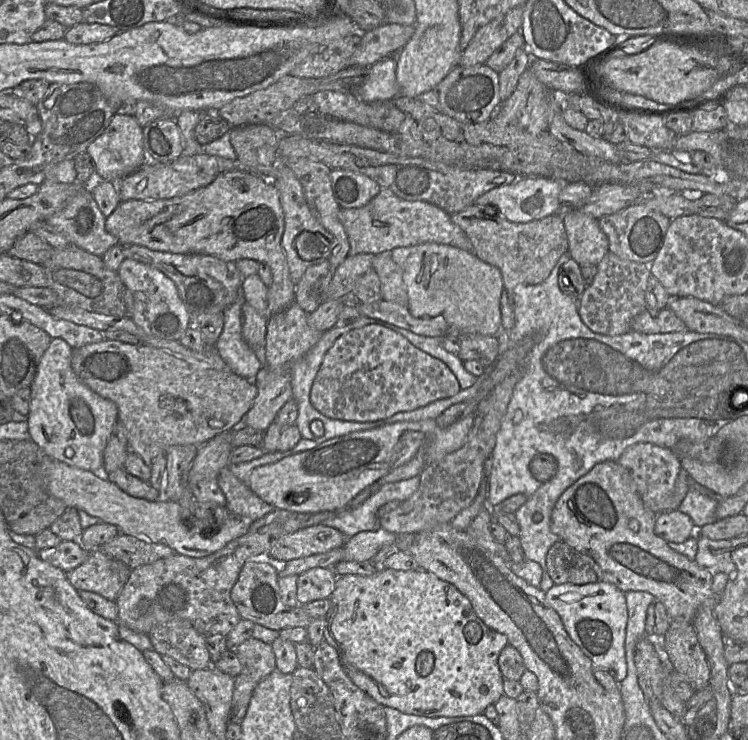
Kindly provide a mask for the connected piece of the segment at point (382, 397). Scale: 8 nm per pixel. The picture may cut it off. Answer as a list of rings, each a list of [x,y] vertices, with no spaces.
[[[369,324],[341,335],[326,352],[311,387],[310,402],[332,419],[374,422],[450,398],[460,390],[456,376],[443,361],[418,349],[401,334],[378,324]]]

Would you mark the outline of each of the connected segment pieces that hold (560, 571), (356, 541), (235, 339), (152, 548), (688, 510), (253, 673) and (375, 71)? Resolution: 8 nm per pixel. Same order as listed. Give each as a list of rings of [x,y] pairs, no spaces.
[[[563,541],[555,542],[548,550],[546,555],[546,568],[550,578],[556,585],[585,585],[599,581],[596,572],[582,555]]]
[[[381,527],[374,531],[362,531],[347,538],[343,544],[343,561],[371,561],[383,547],[394,545],[397,535]]]
[[[240,289],[236,300],[223,311],[223,330],[214,347],[232,372],[254,380],[262,363],[242,335],[241,309],[244,302]]]
[[[119,533],[97,549],[111,558],[122,561],[131,569],[176,554],[164,544],[151,543],[123,533]]]
[[[690,487],[677,510],[688,515],[693,521],[696,530],[698,530],[703,525],[717,521],[716,508],[719,499],[721,498],[707,496]]]
[[[249,638],[234,648],[242,665],[241,672],[235,677],[235,687],[232,696],[229,722],[241,723],[244,719],[254,689],[266,676],[276,669],[276,659],[272,644],[256,638]]]
[[[395,56],[384,58],[368,68],[368,74],[357,92],[363,102],[389,101],[400,94],[396,81]]]

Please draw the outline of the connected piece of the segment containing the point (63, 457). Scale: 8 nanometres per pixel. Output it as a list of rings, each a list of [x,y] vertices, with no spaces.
[[[53,338],[42,355],[30,385],[28,413],[30,439],[51,459],[68,466],[100,473],[103,452],[117,419],[117,406],[83,384],[71,367],[73,348],[61,338]]]

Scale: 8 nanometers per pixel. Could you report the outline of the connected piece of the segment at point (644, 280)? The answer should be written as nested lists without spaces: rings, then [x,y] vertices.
[[[608,252],[597,265],[597,274],[578,303],[583,323],[594,333],[617,336],[630,331],[631,320],[647,309],[646,289],[651,276],[650,265],[619,258]]]

